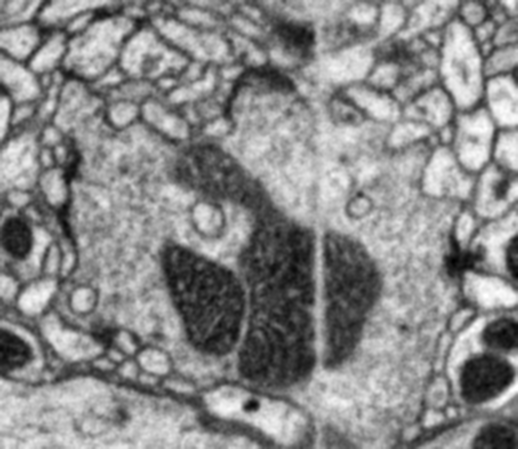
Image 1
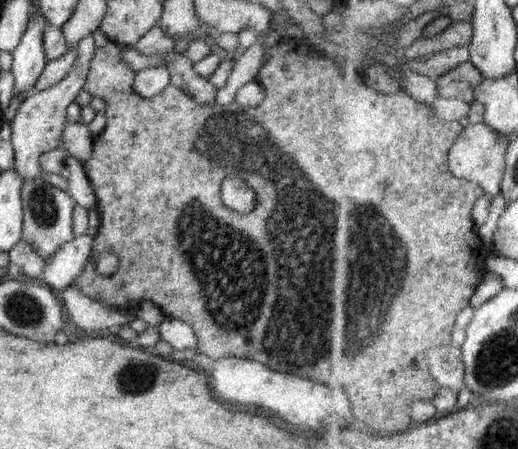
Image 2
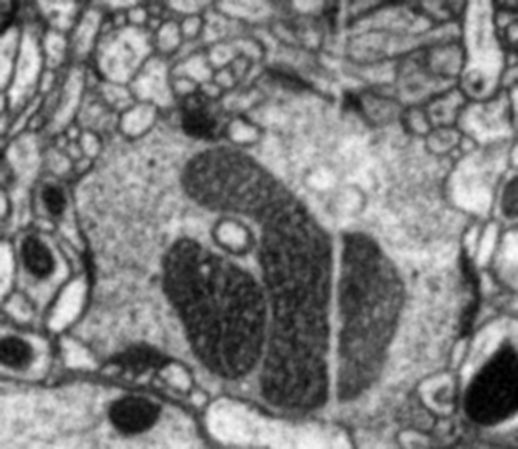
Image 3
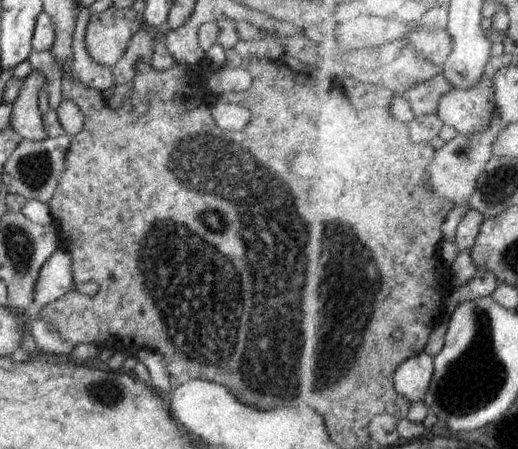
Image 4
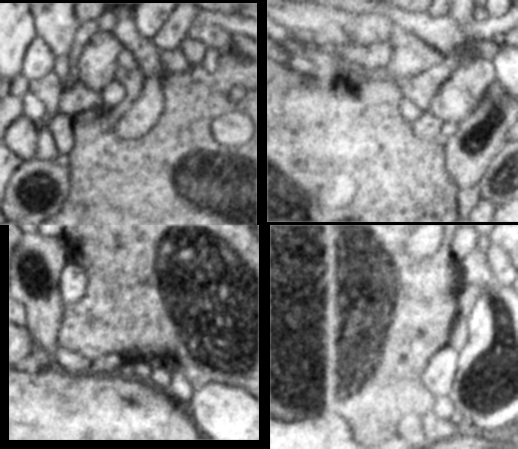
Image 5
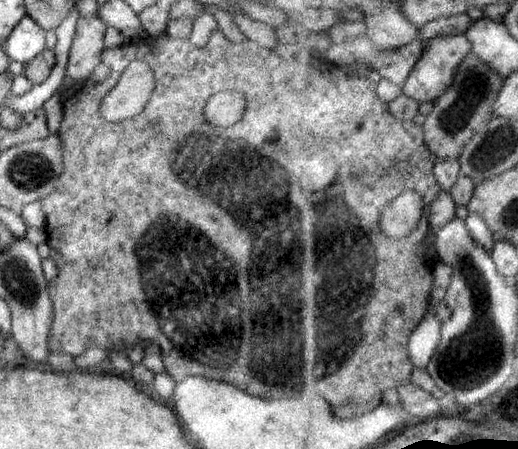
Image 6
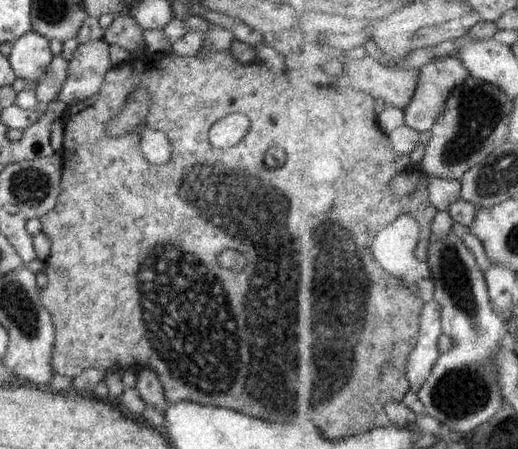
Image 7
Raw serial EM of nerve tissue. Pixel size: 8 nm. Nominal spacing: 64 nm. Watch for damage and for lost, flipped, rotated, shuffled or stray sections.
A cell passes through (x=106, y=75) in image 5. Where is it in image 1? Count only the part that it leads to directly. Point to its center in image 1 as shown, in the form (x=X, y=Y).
(x=90, y=55)

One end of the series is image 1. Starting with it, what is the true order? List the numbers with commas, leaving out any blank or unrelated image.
1, 2, 3, 4, 5, 6, 7

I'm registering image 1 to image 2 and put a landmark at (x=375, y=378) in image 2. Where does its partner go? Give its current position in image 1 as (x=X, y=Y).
(x=358, y=401)

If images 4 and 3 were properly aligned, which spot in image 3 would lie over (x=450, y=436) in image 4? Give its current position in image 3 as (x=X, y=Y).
(x=477, y=447)

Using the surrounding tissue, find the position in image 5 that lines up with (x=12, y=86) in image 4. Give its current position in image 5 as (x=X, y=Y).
(x=5, y=111)

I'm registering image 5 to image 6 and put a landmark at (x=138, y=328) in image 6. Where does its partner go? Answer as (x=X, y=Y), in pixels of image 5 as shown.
(x=156, y=337)

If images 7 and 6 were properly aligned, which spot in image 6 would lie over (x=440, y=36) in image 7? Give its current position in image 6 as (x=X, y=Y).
(x=436, y=7)

